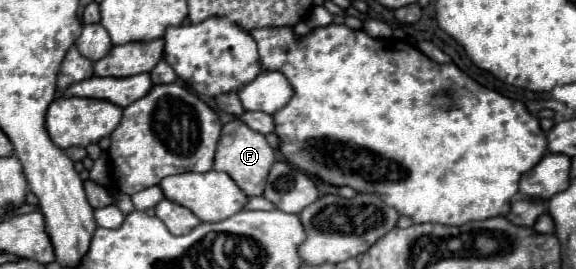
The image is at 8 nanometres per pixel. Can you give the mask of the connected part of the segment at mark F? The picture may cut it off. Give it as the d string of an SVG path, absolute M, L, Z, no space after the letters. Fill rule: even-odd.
M235 118L233 122L225 124L221 130L221 138L217 144L217 154L215 154L215 170L227 172L235 184L247 194L247 196L261 196L265 190L265 182L267 182L267 174L275 162L277 154L275 150L267 144L265 136L251 130L249 126L243 126L243 122L239 122L239 118Z

